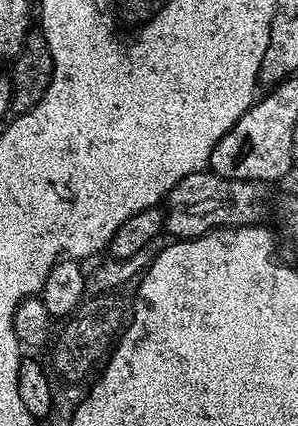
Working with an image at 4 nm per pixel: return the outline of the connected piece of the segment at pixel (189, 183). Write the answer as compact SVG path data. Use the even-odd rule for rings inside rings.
M213 172L184 176L164 199L164 230L178 240L199 238L209 230L224 226L257 226L266 214L270 194L265 182L245 182L239 178L225 178Z

